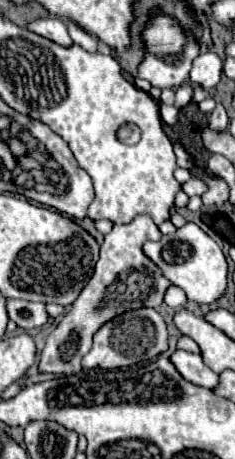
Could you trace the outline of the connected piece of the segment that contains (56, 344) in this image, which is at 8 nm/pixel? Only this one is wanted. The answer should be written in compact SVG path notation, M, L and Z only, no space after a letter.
M137 216L131 224L113 226L101 244L101 258L87 286L81 290L69 312L61 318L57 328L49 334L39 358L41 374L79 374L81 358L89 352L93 334L115 316L137 308L159 308L165 290L173 286L163 272L143 254L147 240L161 240L157 224L149 216Z

